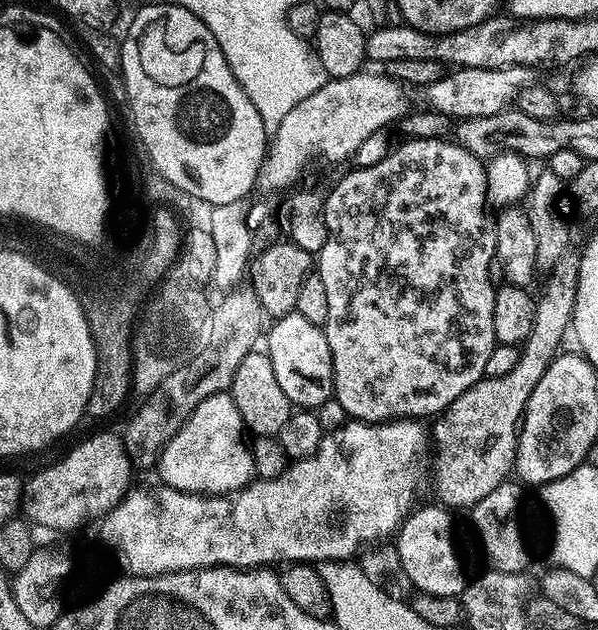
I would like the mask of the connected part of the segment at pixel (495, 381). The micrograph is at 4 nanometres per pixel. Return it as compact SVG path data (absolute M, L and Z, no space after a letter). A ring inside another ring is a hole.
M567 254L555 262L553 268L548 269L545 285L541 288L541 296L536 297L535 326L531 334L526 338L523 351L518 358L518 364L509 374L502 377L484 377L475 386L471 386L451 406L440 413L441 420L441 454L437 458L437 492L441 495L440 503L446 509L453 508L472 509L478 504L495 486L510 479L517 462L517 437L519 425L525 415L525 407L531 398L531 390L535 390L539 378L551 366L551 362L562 351L561 343L565 340L565 332L570 331L573 323L573 311L575 310L575 296L579 286L579 260L576 255Z

